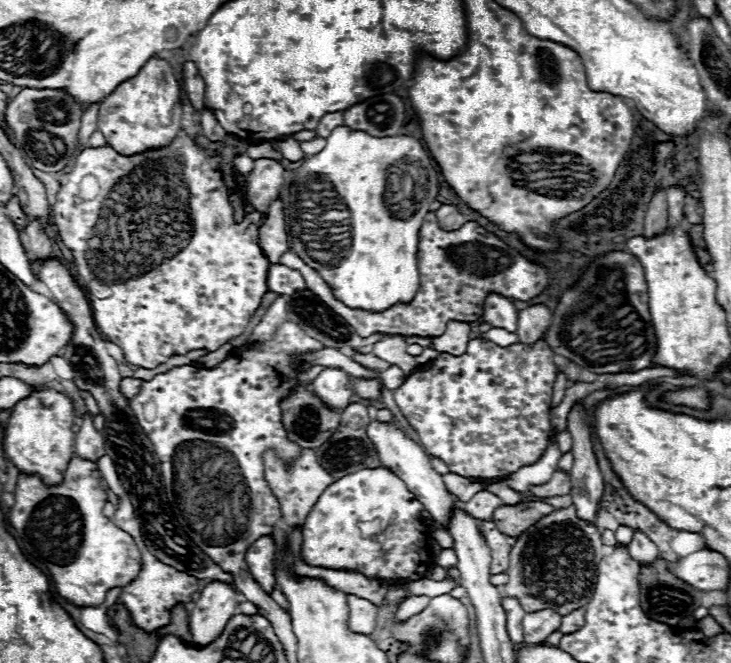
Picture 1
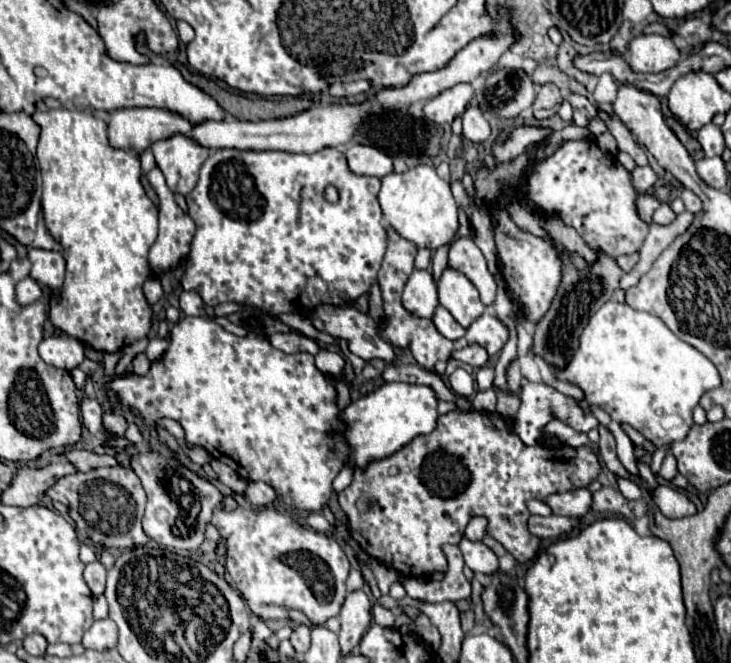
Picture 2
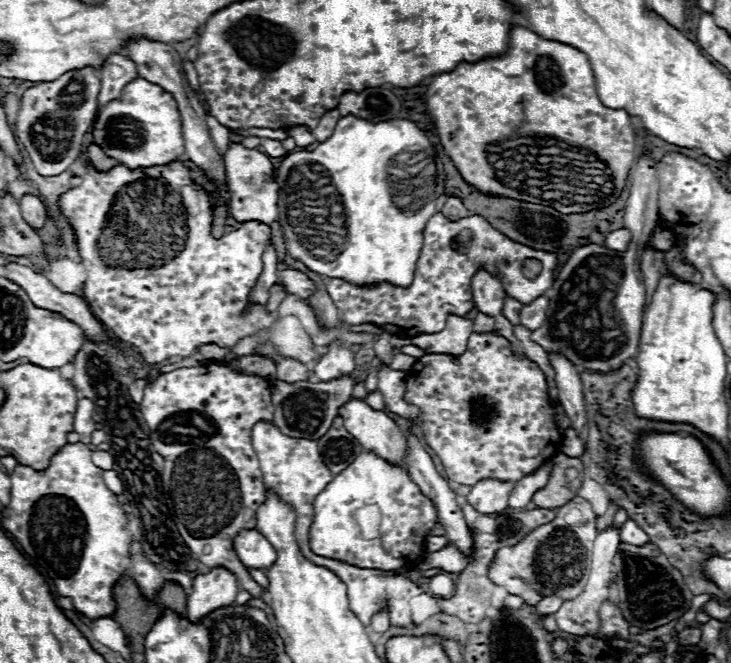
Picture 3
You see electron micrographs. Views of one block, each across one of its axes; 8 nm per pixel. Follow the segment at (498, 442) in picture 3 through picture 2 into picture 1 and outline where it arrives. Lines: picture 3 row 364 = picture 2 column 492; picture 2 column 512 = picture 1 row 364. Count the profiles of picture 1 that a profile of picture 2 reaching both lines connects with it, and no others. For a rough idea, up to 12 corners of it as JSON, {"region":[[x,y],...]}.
{"region":[[472,340],[394,400],[450,472],[502,480],[550,442],[556,354]]}

